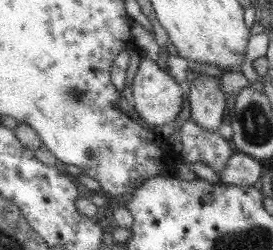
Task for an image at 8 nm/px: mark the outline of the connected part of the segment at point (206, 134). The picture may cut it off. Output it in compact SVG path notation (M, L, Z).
M191 117L184 121L178 131L182 140L179 156L188 163L203 161L217 175L220 175L220 170L224 168L226 160L235 153L229 140L223 138L218 131L213 132L198 126Z

